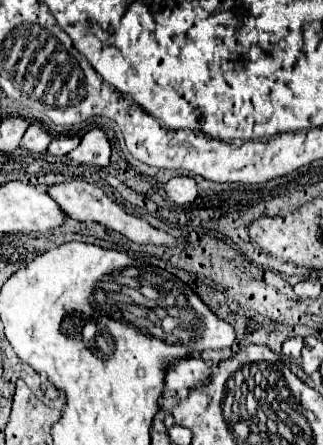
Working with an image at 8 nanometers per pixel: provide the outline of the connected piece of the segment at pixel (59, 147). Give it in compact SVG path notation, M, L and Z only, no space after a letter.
M65 136L65 138L55 138L51 144L49 144L49 154L53 156L65 156L69 154L73 148L77 148L79 144L79 138L77 136Z

